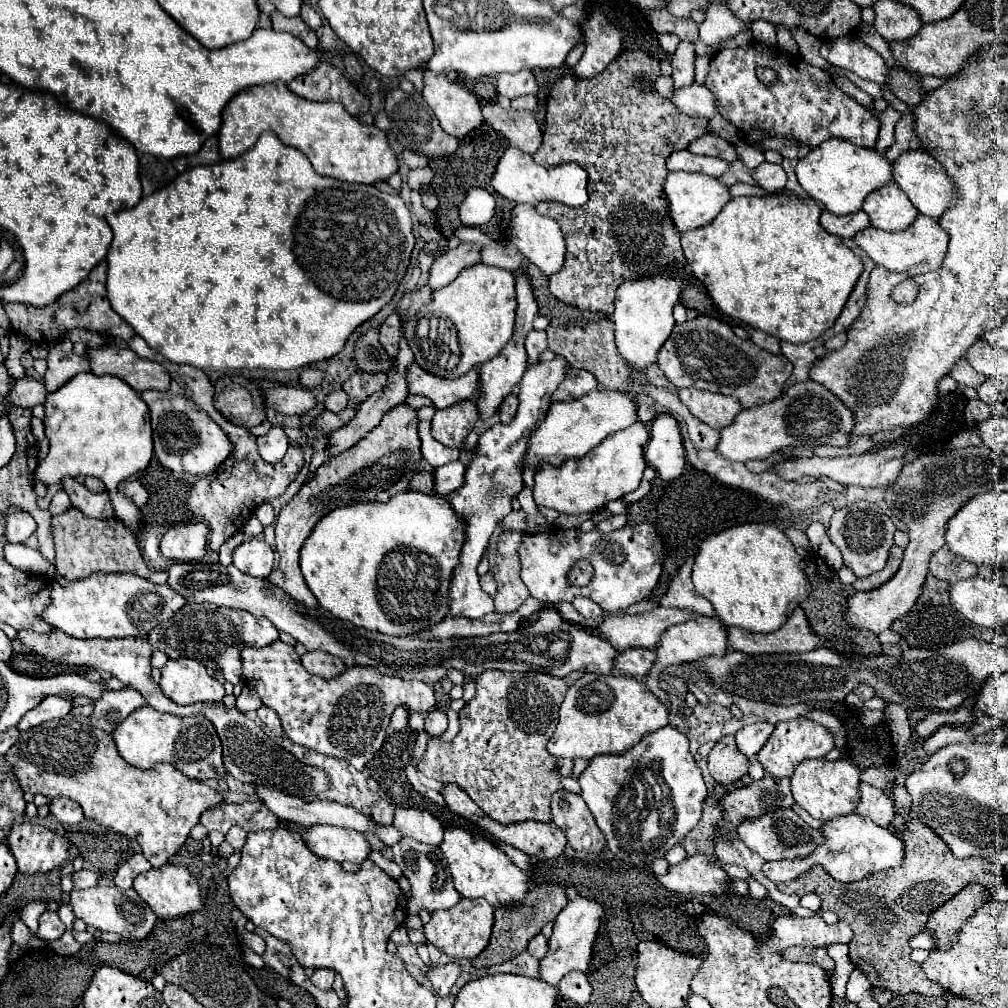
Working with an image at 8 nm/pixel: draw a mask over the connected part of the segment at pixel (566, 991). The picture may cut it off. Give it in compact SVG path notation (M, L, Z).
M574 970L574 972L566 974L564 980L560 982L560 994L570 998L576 1004L586 1004L588 998L590 998L590 992L592 992L592 986L586 980L584 972Z

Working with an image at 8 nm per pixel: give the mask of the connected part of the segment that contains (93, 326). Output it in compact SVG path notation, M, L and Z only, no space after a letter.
M102 260L84 282L80 282L80 286L68 290L66 294L62 294L56 302L48 304L48 306L26 306L26 304L4 304L4 312L10 320L10 326L14 332L26 336L28 340L32 340L38 346L48 346L54 340L60 340L66 332L70 332L72 328L86 328L86 330L94 330L106 336L118 336L124 340L130 340L136 332L132 330L132 326L128 326L110 306L108 298L106 298L106 260Z

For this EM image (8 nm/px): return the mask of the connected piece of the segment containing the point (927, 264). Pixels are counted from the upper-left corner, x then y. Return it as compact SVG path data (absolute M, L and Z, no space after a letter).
M918 214L916 222L904 232L884 232L878 228L866 228L854 236L854 242L874 260L876 266L884 266L892 272L906 272L908 276L938 270L948 250L948 234L940 230L934 218L926 218L922 214Z

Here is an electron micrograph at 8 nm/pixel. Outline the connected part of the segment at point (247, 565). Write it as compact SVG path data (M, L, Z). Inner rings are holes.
M246 540L234 550L234 566L248 576L266 578L272 572L274 552L264 540Z

